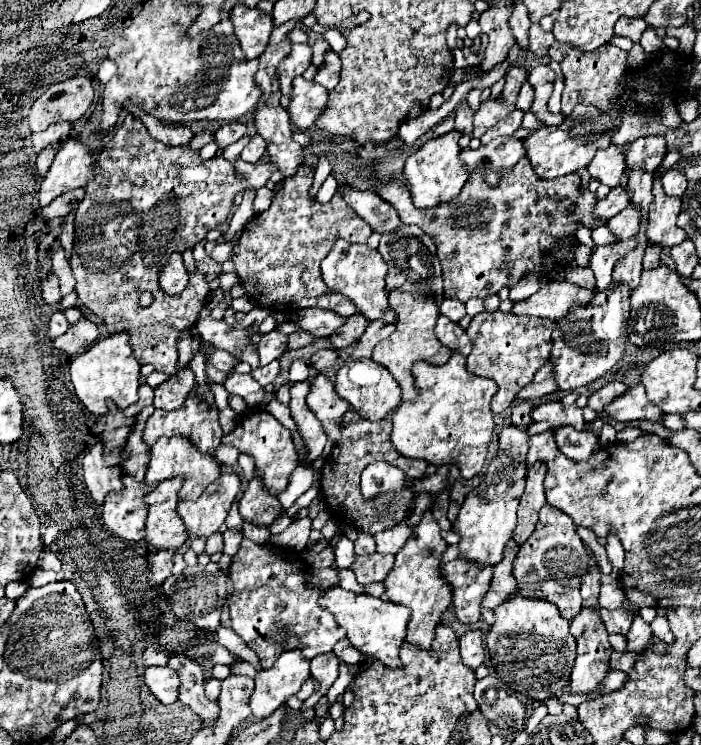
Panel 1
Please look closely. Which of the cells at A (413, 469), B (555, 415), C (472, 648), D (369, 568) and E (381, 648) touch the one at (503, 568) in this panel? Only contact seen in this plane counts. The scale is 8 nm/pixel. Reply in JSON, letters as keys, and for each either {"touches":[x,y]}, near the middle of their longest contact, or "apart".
{"A":"apart","B":"apart","C":"apart","D":"apart","E":"apart"}

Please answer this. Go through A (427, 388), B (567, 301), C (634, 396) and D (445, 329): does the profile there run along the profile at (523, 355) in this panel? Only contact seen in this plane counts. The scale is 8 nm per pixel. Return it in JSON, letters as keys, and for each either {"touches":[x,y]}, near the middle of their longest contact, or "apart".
{"A":{"touches":[483,377]},"B":{"touches":[532,315]},"C":"apart","D":{"touches":[471,342]}}

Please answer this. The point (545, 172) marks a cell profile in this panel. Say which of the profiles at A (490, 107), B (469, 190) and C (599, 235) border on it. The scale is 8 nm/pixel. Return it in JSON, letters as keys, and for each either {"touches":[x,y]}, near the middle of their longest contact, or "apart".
{"A":"apart","B":{"touches":[542,177]},"C":"apart"}

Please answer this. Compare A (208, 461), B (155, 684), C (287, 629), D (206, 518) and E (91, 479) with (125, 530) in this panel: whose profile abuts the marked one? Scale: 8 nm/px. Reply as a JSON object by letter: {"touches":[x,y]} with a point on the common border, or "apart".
{"A":{"touches":[149,483]},"B":"apart","C":"apart","D":"apart","E":{"touches":[114,491]}}

